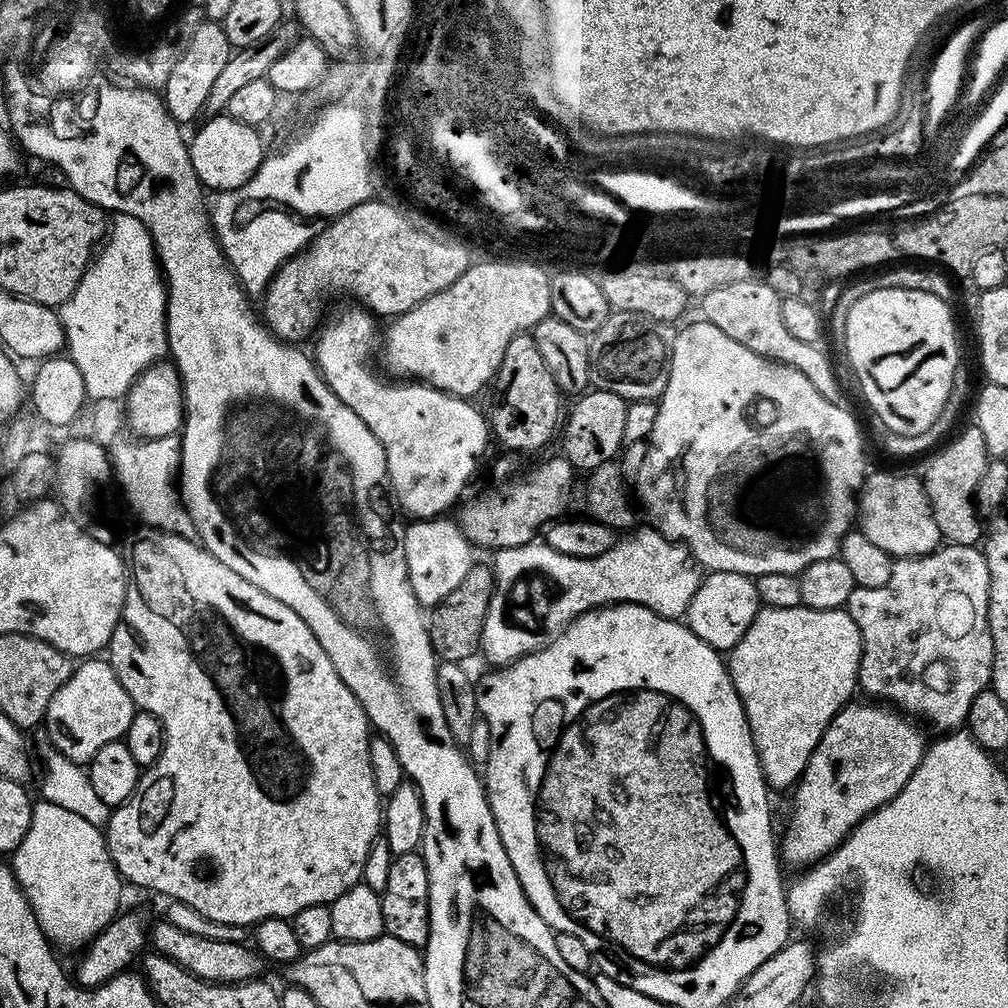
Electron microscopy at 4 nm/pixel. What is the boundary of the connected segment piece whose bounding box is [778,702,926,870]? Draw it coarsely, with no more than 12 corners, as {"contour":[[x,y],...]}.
{"contour":[[845,704],[795,785],[778,855],[819,864],[924,760],[925,729]]}

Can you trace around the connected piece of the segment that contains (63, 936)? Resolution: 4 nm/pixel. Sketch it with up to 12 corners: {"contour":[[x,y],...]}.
{"contour":[[40,798],[10,867],[57,949],[121,911],[97,825]]}

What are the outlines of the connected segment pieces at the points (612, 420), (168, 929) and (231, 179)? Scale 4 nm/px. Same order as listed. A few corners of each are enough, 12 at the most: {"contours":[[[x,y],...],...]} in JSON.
{"contours":[[[589,390],[567,413],[563,455],[600,468],[625,447],[628,404]],[[150,928],[159,955],[211,984],[241,984],[262,965],[247,943]],[[227,114],[190,136],[194,174],[213,193],[241,188],[264,161],[257,129]]]}

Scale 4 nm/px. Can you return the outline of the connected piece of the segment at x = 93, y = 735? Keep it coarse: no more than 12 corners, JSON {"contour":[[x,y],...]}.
{"contour":[[104,658],[73,667],[50,698],[51,747],[91,762],[124,737],[130,694]]}

